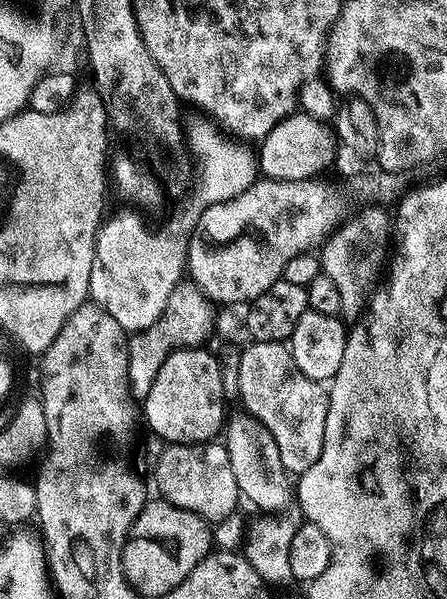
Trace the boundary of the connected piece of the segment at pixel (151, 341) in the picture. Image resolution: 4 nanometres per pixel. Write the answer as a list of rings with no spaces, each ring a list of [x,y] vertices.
[[[180,281],[169,296],[162,317],[144,332],[134,333],[128,339],[127,386],[130,395],[136,401],[142,402],[149,394],[149,390],[153,390],[153,379],[157,378],[157,373],[169,354],[181,348],[200,347],[205,342],[203,340],[214,331],[214,317],[214,307],[203,293],[191,281]]]

